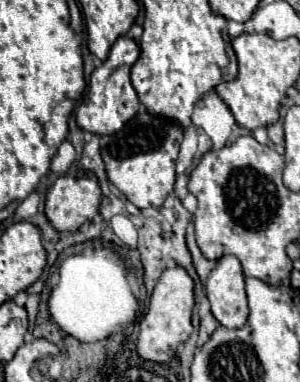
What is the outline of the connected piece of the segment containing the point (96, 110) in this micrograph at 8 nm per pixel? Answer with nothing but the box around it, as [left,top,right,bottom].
[76,37,140,135]

